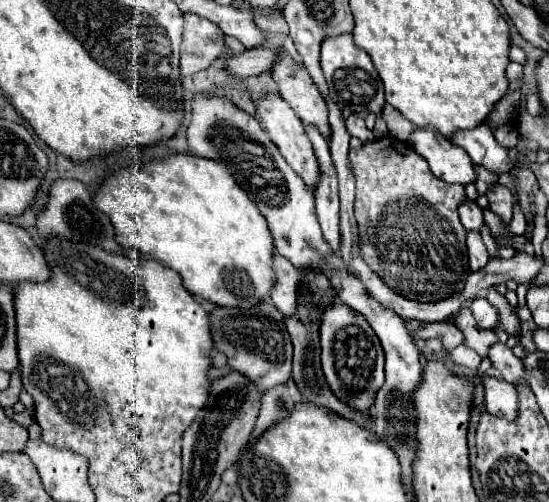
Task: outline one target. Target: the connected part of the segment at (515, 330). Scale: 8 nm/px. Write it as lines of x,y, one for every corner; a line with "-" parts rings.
491,287
485,295
487,301
491,301
491,305
495,305
495,309
499,311
499,327
507,331
509,337
515,337
521,341
521,321
517,315
517,309
509,305
509,301
505,299
505,295
501,295
495,287

